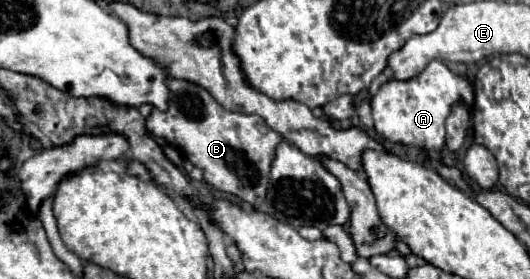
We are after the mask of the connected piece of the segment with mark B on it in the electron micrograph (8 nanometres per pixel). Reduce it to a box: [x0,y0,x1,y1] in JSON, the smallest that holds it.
[146,77,282,205]

